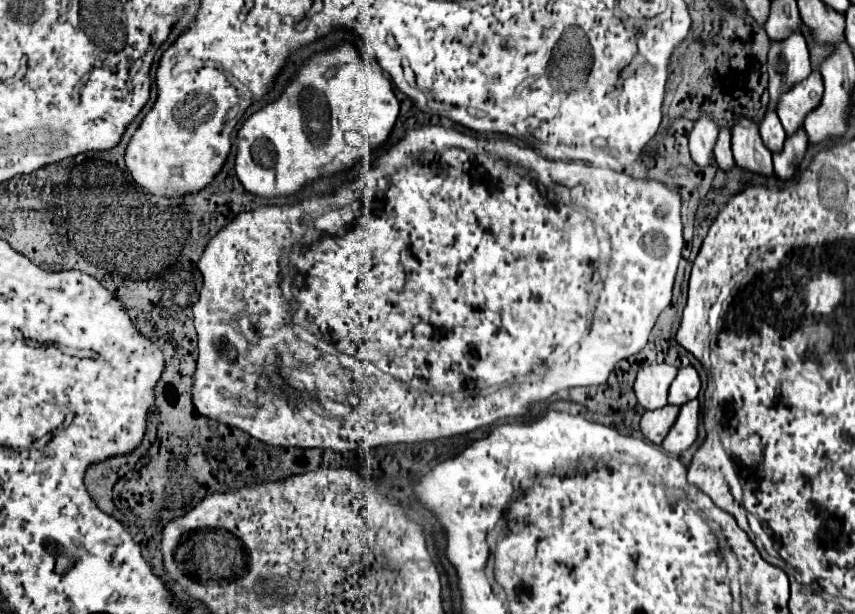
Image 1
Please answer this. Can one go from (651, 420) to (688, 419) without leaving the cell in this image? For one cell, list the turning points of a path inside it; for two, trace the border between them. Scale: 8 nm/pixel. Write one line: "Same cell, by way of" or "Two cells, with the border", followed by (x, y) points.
Two cells, with the border (660, 447), (668, 436), (669, 430), (676, 423), (680, 406)

